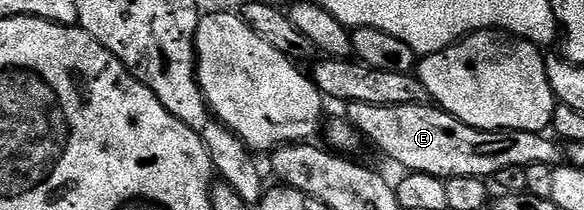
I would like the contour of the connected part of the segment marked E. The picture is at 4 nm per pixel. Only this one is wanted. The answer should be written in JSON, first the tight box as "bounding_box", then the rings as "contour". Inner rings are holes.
{"bounding_box":[346,103,566,181],"contour":[[[349,103],[346,107],[346,118],[365,140],[368,139],[388,159],[393,159],[403,170],[417,175],[433,175],[445,181],[454,177],[478,177],[487,180],[500,169],[510,166],[528,167],[546,165],[555,168],[566,159],[561,144],[555,138],[534,131],[479,131],[454,116],[441,111],[435,105],[366,105]]]}

